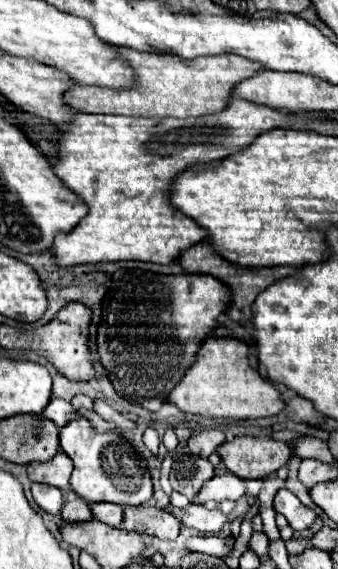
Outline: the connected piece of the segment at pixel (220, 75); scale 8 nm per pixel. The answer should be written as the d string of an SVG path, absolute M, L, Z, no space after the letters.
M118 48L120 56L128 60L136 72L138 88L100 88L100 86L74 86L66 92L66 100L76 112L88 114L120 114L120 116L142 116L142 118L196 118L206 114L216 114L232 100L232 88L266 70L264 64L252 62L248 58L220 54L220 56L200 56L196 60L184 60L180 56L164 56L154 52L138 52L128 48Z

